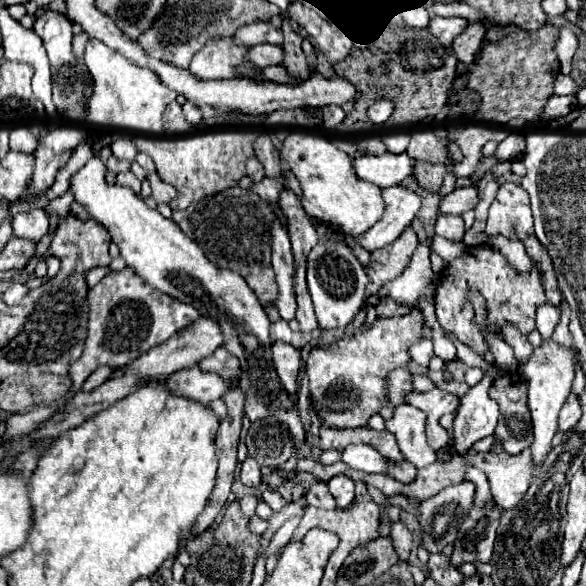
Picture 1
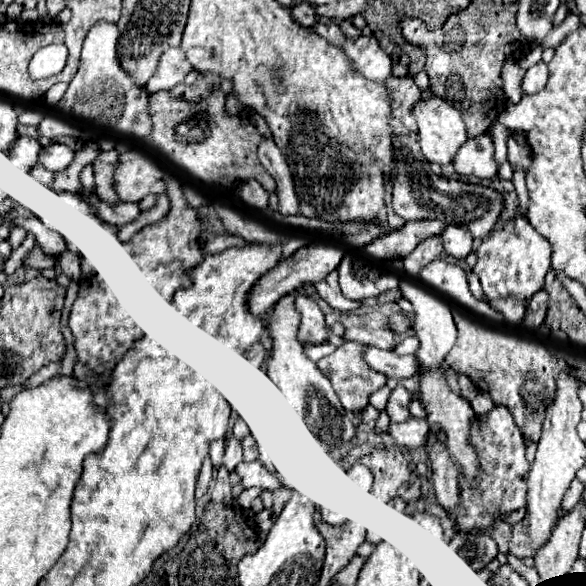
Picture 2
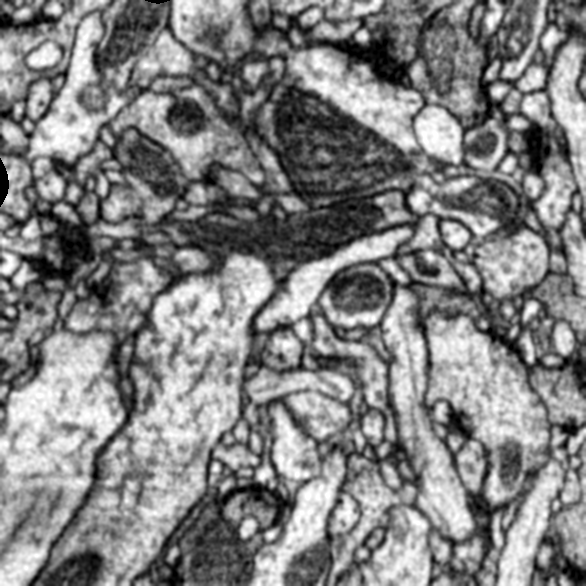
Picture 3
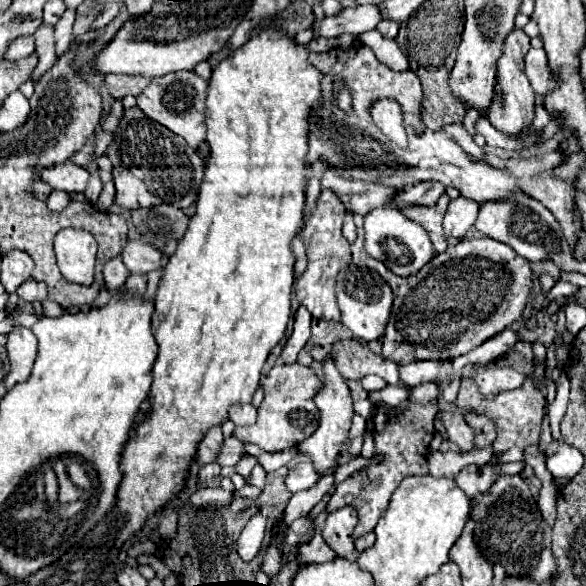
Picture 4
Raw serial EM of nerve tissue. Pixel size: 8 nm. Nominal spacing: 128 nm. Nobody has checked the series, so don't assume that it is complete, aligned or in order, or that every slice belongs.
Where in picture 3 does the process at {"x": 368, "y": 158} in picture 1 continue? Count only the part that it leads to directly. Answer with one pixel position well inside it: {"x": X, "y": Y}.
{"x": 485, "y": 146}

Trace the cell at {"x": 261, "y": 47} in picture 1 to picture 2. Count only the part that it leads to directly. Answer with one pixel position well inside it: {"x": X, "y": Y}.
{"x": 303, "y": 13}

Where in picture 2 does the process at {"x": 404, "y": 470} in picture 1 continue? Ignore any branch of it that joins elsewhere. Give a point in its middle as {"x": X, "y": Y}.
{"x": 412, "y": 432}

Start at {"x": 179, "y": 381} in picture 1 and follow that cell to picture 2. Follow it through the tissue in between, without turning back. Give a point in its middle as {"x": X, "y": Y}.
{"x": 256, "y": 357}

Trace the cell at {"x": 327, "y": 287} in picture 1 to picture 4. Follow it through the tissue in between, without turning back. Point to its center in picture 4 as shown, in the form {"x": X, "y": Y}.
{"x": 365, "y": 297}

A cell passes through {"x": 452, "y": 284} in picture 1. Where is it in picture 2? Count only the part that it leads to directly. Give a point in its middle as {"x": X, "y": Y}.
{"x": 515, "y": 311}

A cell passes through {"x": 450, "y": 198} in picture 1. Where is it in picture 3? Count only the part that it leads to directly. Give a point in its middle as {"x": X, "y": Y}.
{"x": 300, "y": 292}

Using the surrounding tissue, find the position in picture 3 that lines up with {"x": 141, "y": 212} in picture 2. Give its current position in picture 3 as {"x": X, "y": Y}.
{"x": 118, "y": 249}

